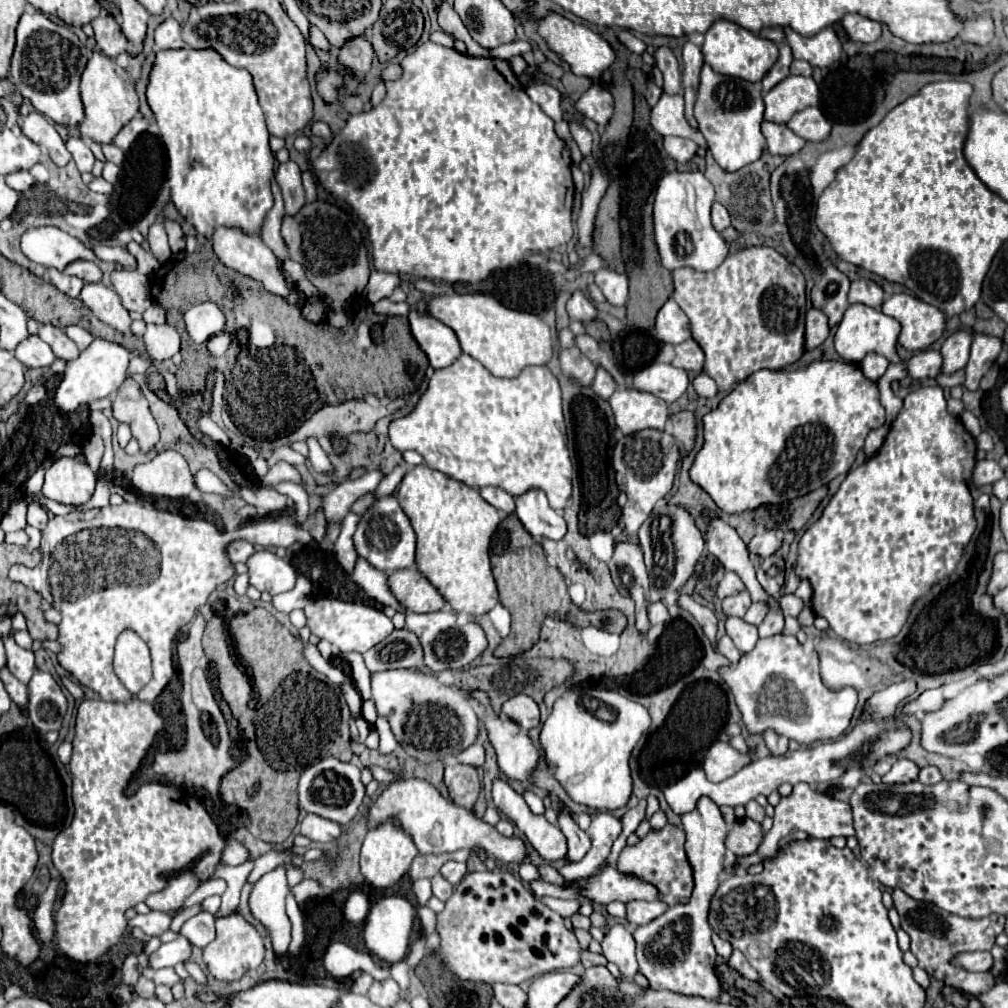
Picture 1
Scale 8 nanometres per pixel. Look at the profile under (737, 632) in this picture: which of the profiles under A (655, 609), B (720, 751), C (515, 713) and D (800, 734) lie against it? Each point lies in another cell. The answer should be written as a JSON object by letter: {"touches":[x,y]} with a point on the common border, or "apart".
{"A":"apart","B":"apart","C":"apart","D":{"touches":[753,648]}}

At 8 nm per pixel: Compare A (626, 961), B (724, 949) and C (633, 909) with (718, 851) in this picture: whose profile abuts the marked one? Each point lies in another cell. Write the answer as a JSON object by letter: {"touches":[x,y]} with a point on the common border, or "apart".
{"A":{"touches":[634,949]},"B":{"touches":[714,946]},"C":{"touches":[652,919]}}

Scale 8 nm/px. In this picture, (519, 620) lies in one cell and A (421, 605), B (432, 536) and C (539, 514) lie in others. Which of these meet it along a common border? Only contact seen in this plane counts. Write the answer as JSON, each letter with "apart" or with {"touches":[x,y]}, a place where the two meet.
{"A":"apart","B":{"touches":[490,547]},"C":{"touches":[525,528]}}

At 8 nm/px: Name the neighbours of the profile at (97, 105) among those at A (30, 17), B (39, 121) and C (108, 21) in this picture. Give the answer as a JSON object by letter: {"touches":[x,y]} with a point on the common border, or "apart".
{"A":{"touches":[79,88]},"B":"apart","C":{"touches":[104,53]}}

